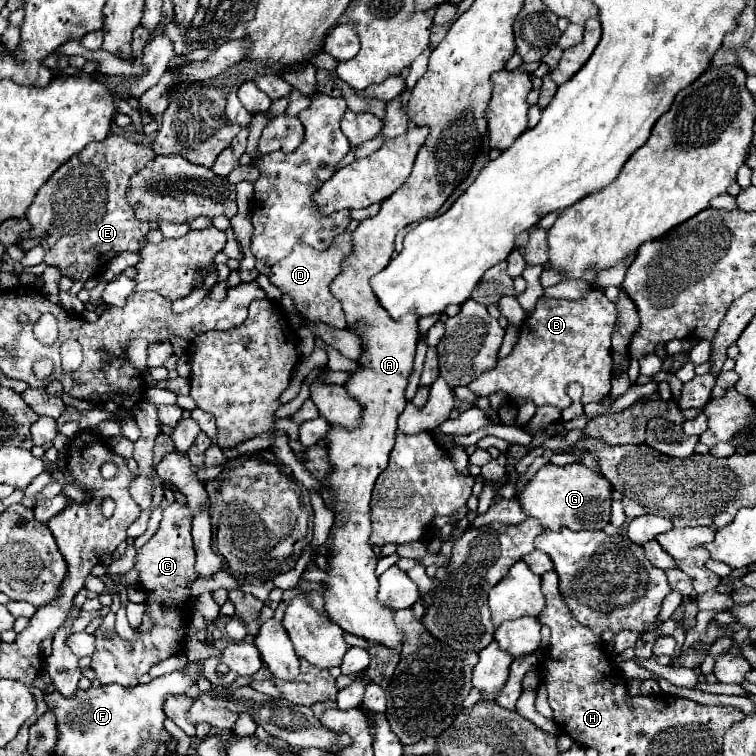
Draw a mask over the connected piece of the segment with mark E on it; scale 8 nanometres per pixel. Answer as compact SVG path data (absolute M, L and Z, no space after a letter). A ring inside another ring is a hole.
M108 135L104 141L90 143L70 161L58 167L40 187L26 219L32 225L32 237L46 235L40 243L46 251L44 263L60 269L72 281L88 281L102 273L104 265L120 253L140 253L148 243L148 223L134 217L126 201L126 185L130 177L144 169L156 153L144 145L134 145L124 137Z

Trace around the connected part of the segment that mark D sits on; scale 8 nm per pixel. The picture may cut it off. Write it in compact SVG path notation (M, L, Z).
M350 233L338 235L326 251L316 251L310 245L298 243L288 257L284 257L282 261L272 265L272 269L268 273L268 279L282 293L288 293L292 297L296 309L308 321L324 321L324 323L334 325L338 329L346 329L346 319L344 319L340 301L330 293L330 281L342 271L342 261L350 251L352 251Z

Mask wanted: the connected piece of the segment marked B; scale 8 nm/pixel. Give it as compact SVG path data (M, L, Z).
M590 287L580 299L554 299L542 295L536 311L524 321L512 353L468 387L478 397L482 397L482 393L506 391L516 407L522 407L524 401L530 399L536 407L554 405L564 409L572 403L564 387L580 383L584 387L582 403L596 403L610 393L610 339L614 325L616 305L596 287Z

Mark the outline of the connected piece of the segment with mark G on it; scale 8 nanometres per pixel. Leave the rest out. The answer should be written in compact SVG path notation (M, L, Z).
M546 463L522 489L518 501L528 517L540 519L540 523L552 531L558 531L560 527L568 527L572 531L604 529L604 525L610 521L612 491L612 485L602 473L592 471L582 463L570 463L564 467Z

